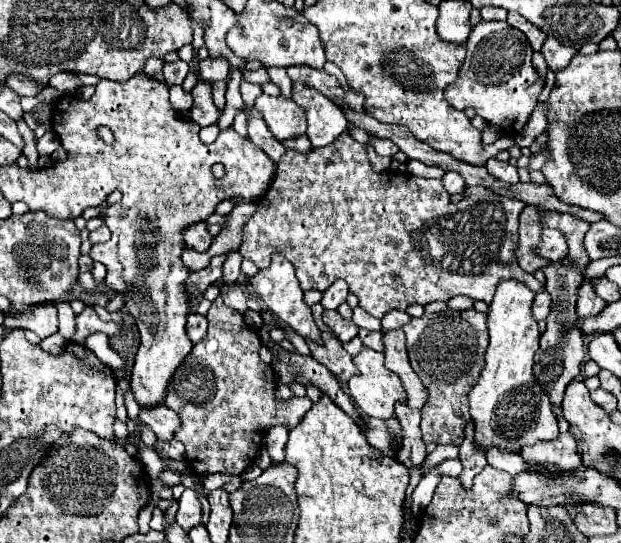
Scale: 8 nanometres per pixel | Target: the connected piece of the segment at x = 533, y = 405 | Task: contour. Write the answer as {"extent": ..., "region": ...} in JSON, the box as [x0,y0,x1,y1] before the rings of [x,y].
{"extent":[469,280,559,452],"region":[[[503,280],[489,306],[489,348],[485,354],[485,368],[469,392],[471,418],[475,422],[475,436],[481,448],[499,446],[503,450],[517,452],[523,444],[553,440],[559,436],[551,402],[533,378],[533,356],[539,350],[539,328],[531,312],[533,298],[535,292],[523,282]]]}

